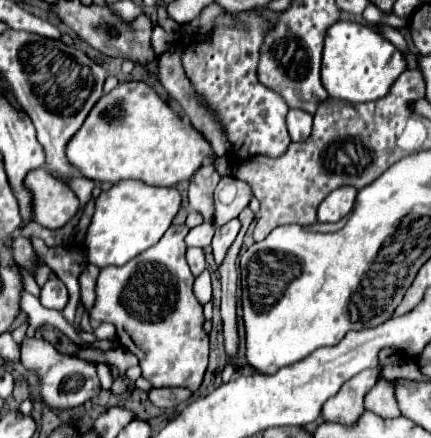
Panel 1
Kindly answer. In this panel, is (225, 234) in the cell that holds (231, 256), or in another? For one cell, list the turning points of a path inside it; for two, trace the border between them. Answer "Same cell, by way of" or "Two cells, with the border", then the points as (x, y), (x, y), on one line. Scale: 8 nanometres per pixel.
Two cells, with the border (217, 265), (222, 263), (228, 248), (230, 248), (231, 243), (234, 243), (240, 231), (241, 224), (238, 219)

